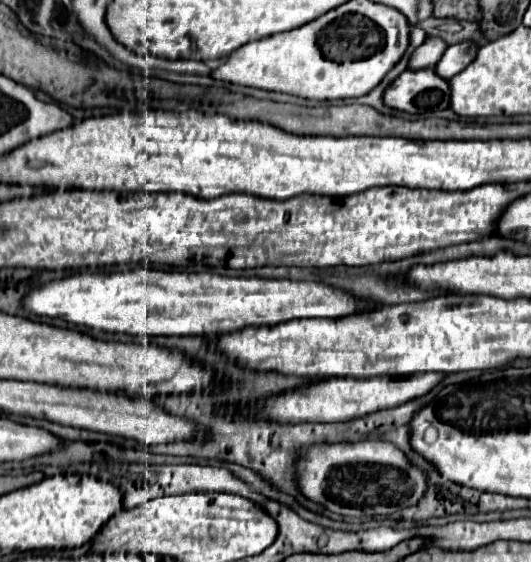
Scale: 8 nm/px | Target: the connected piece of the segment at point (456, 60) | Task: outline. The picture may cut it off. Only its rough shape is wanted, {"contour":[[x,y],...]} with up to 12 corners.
{"contour":[[472,43],[446,47],[434,65],[436,75],[454,77],[472,61]]}

